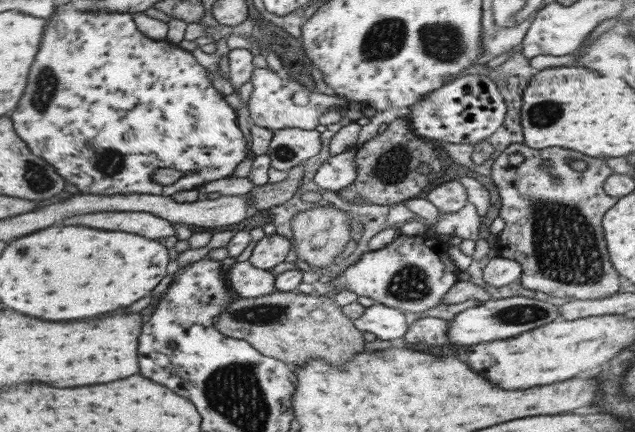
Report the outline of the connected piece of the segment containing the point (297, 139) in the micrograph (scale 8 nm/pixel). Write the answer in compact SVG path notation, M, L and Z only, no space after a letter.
M283 128L275 131L268 152L271 165L288 173L291 168L302 166L305 160L316 156L322 150L321 133L322 129L301 128Z

